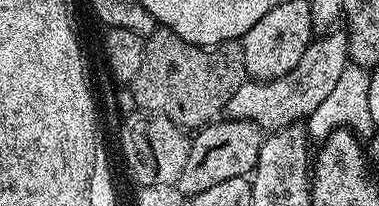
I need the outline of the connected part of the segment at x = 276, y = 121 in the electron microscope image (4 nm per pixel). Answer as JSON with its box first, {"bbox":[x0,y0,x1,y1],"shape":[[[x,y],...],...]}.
{"bbox":[227,30,349,130],"shape":[[[329,30],[317,35],[306,50],[306,54],[302,54],[298,66],[294,66],[294,70],[290,70],[290,74],[282,74],[282,78],[274,78],[267,82],[249,78],[242,86],[238,86],[238,90],[234,90],[234,98],[230,98],[228,103],[227,115],[233,120],[249,120],[250,123],[258,125],[261,130],[287,128],[289,124],[307,121],[311,113],[329,96],[330,90],[337,85],[343,68],[349,62],[347,31]]]}

